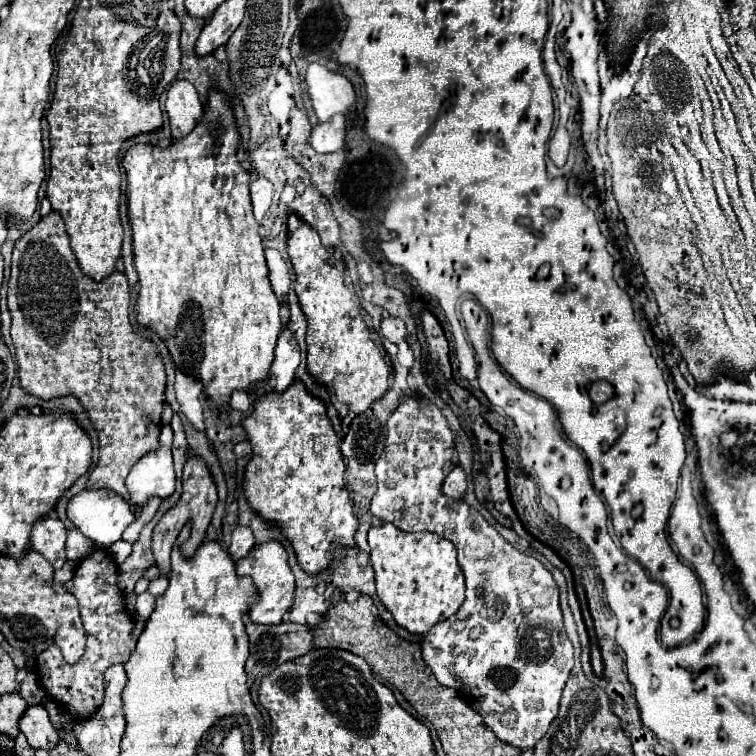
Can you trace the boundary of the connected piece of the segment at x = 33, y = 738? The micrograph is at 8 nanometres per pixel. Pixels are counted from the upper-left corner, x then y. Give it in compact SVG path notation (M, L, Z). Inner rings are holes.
M43 704L37 706L27 706L27 710L23 712L21 720L19 720L19 730L27 736L29 744L37 750L37 748L53 748L59 740L57 740L57 732L49 720L49 712L45 710Z

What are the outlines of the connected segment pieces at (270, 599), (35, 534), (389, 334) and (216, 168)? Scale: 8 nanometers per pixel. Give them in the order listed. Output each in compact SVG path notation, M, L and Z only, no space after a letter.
M269 540L261 546L253 546L251 552L237 562L237 574L239 576L251 576L261 600L249 610L249 618L257 624L279 624L283 620L283 614L293 604L293 590L295 590L295 576L287 562L287 550L281 542Z
M43 516L37 520L31 532L31 548L37 550L45 560L53 564L55 570L59 570L65 564L65 536L67 530L59 518Z
M393 316L383 318L383 322L381 322L381 332L383 332L383 336L385 336L389 342L393 342L393 344L403 342L405 336L407 336L405 322L403 322L401 318L393 318Z
M213 86L203 118L187 136L175 138L167 148L139 142L123 156L129 182L127 208L133 228L135 270L141 284L137 320L143 326L157 330L165 340L175 366L201 378L205 394L213 398L217 406L227 406L233 390L249 390L251 382L269 376L273 350L283 326L281 302L269 282L263 238L251 208L251 172L245 170L237 158L241 134L235 126L223 126L223 116L229 116L229 112L225 94Z

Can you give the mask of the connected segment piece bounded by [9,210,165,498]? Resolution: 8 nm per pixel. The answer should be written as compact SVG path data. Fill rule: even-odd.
M51 210L47 216L41 218L41 222L37 224L37 228L31 228L29 232L25 232L19 242L15 244L13 250L13 264L11 264L11 278L9 278L9 312L11 312L11 340L15 344L15 356L19 362L19 380L21 386L33 394L39 396L43 400L55 398L55 396L65 396L65 394L75 394L81 404L85 406L85 410L89 412L89 418L93 422L93 428L97 430L99 436L99 446L101 446L101 454L99 454L99 464L93 468L89 480L87 480L87 490L93 488L109 488L115 490L117 494L121 494L123 498L127 498L127 488L125 488L125 478L129 474L129 470L133 468L133 464L147 454L149 450L157 448L157 436L161 430L161 404L163 404L163 392L165 392L165 368L161 362L161 356L157 352L157 346L145 336L139 334L137 330L133 330L131 322L129 322L129 280L125 272L115 270L113 274L109 274L105 280L95 282L91 276L83 274L79 268L79 262L69 246L69 236L65 232L65 224L59 216L59 212Z

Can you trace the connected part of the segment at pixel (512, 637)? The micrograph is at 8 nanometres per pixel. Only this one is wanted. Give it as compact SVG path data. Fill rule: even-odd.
M419 392L403 394L399 406L387 420L385 450L375 462L377 492L371 500L371 514L405 532L433 532L455 544L459 566L467 582L467 598L449 620L437 622L423 636L423 660L443 686L457 690L457 694L483 716L497 738L519 750L529 750L545 736L549 724L557 716L561 692L573 668L573 644L563 632L559 588L551 572L533 556L513 548L473 506L443 494L441 484L457 464L455 454L453 432L443 412ZM497 606L501 606L501 618L491 620L491 614L497 614Z

